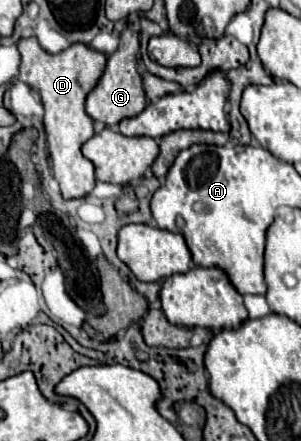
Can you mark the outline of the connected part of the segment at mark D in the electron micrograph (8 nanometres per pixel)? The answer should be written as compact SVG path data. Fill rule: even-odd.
M35 36L21 38L19 44L21 54L21 70L17 80L35 88L41 96L45 108L45 132L47 132L47 148L51 156L51 170L55 180L61 186L65 198L83 198L95 186L95 172L93 164L81 154L81 144L93 136L93 118L85 112L85 96L97 84L107 56L103 52L93 50L87 44L71 44L61 54L49 54L41 48Z

